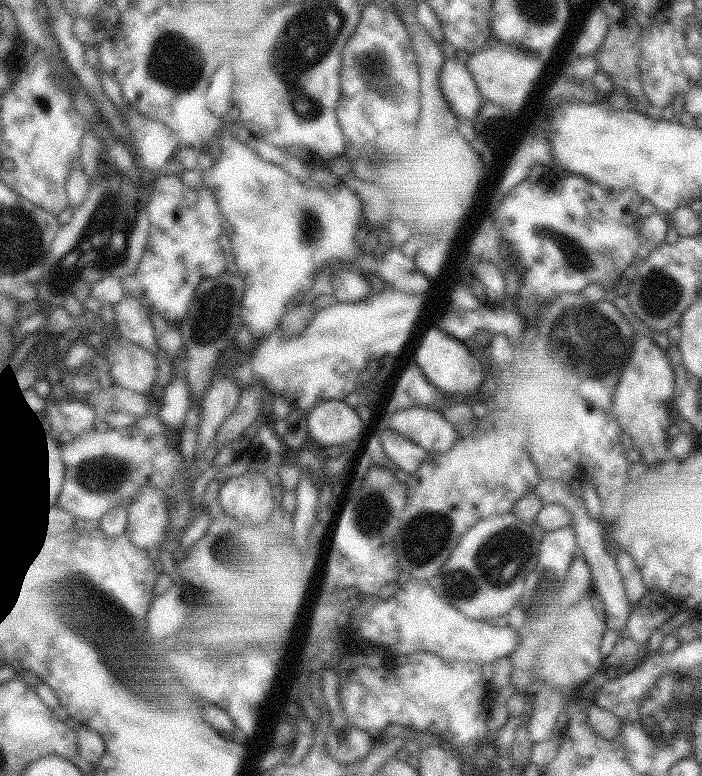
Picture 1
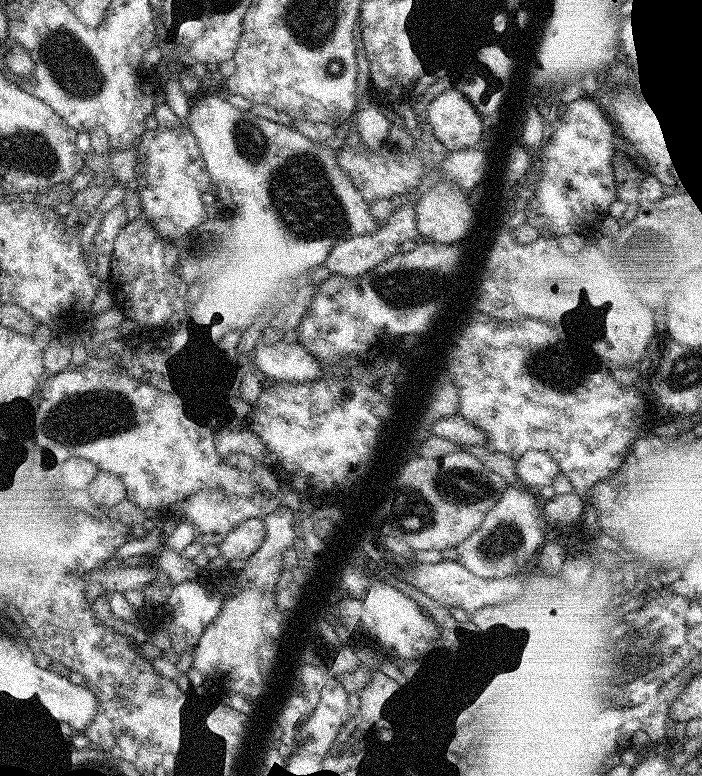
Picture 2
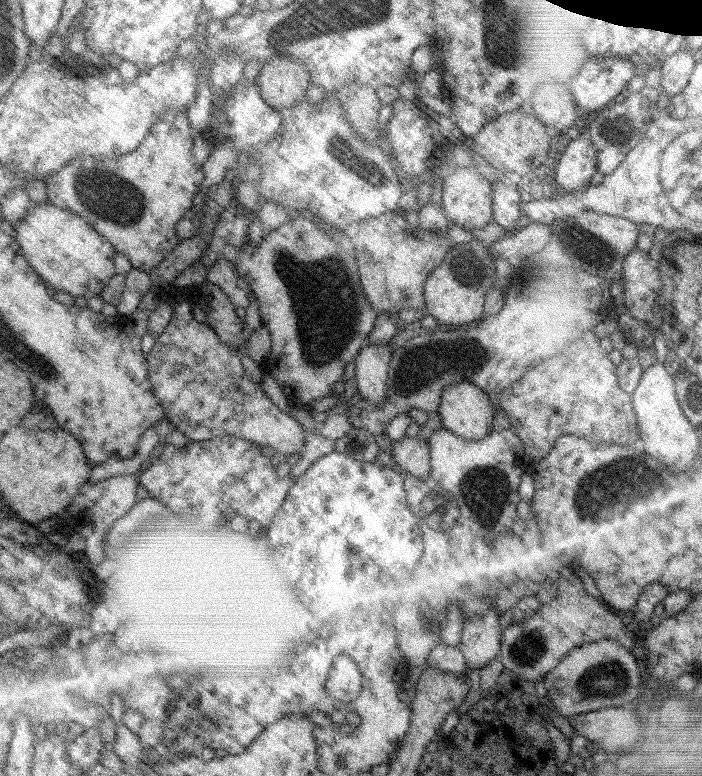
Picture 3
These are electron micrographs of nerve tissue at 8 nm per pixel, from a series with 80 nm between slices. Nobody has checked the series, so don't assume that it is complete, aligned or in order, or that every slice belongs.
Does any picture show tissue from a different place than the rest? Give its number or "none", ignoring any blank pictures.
none

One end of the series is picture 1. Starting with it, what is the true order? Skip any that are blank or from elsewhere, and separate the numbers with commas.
1, 2, 3

